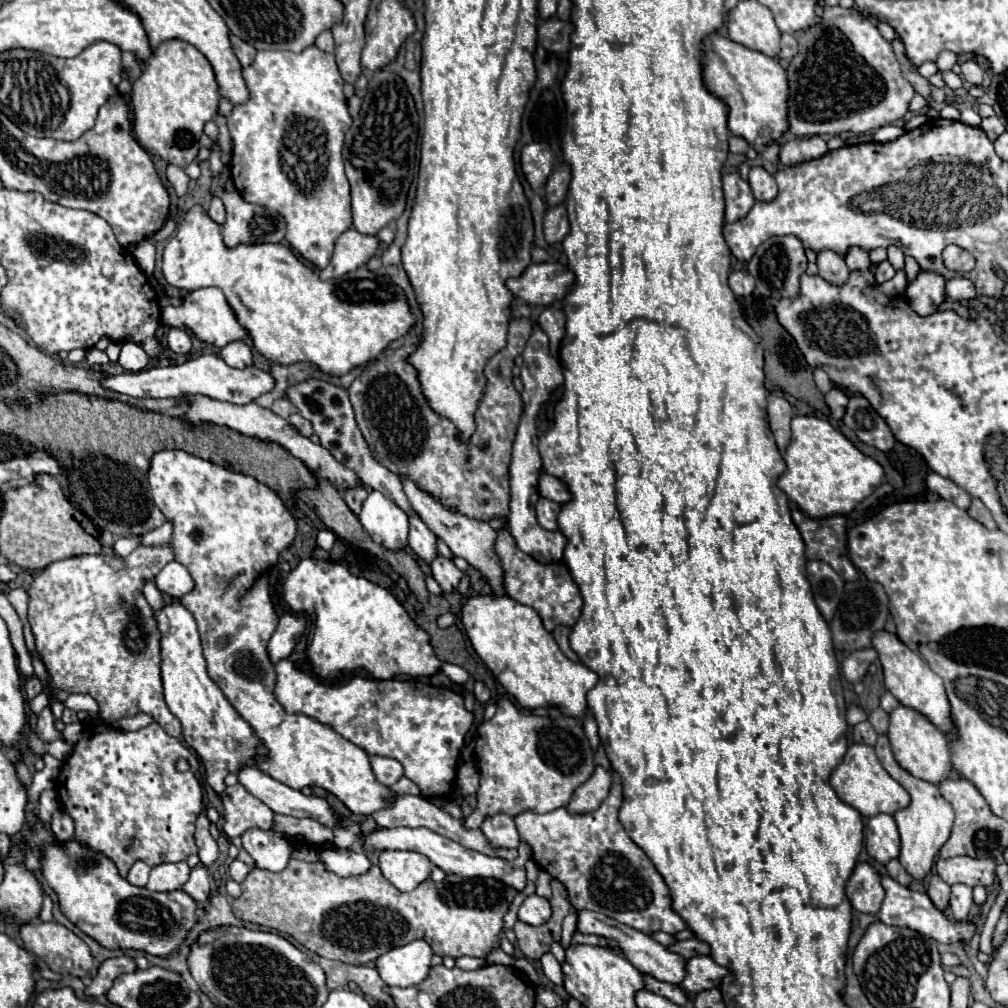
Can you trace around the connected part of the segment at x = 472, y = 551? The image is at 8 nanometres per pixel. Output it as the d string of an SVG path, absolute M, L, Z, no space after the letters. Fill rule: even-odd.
M407 476L401 478L401 484L403 484L403 492L407 496L407 500L411 502L413 510L421 516L421 520L431 528L433 534L437 534L441 540L447 542L447 546L451 548L451 552L455 556L461 556L465 558L471 566L475 566L481 574L487 576L489 584L493 586L493 592L497 594L505 594L503 590L503 570L501 570L501 564L499 564L499 558L493 550L493 544L495 544L495 538L497 538L497 532L483 520L473 520L473 518L467 518L465 514L457 512L455 508L449 508L445 504L441 504L437 498L429 496L425 490L421 490L413 480L409 480Z

